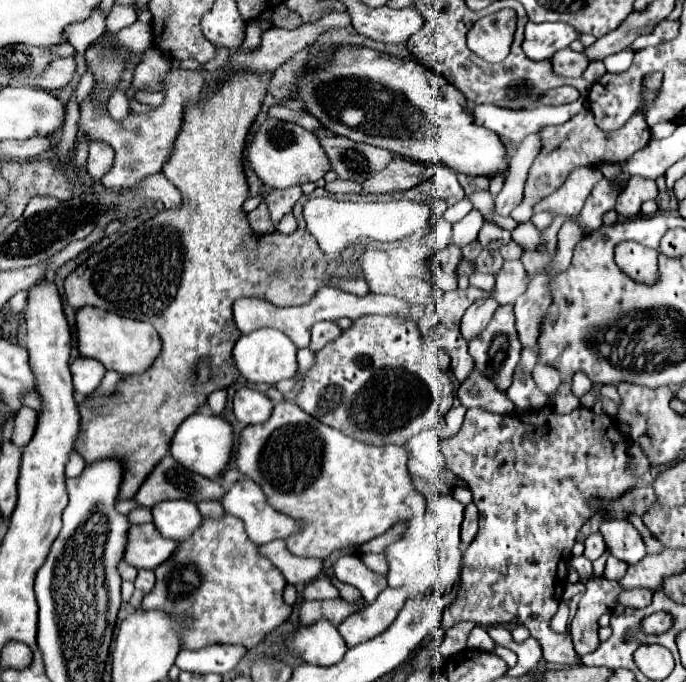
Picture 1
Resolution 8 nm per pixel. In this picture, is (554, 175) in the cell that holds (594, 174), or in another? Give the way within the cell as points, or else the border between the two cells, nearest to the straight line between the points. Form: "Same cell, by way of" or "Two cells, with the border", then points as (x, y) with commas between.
Two cells, with the border (534, 215), (532, 211), (534, 205), (552, 194), (557, 188), (562, 187), (563, 182), (573, 170), (582, 167), (600, 167)

